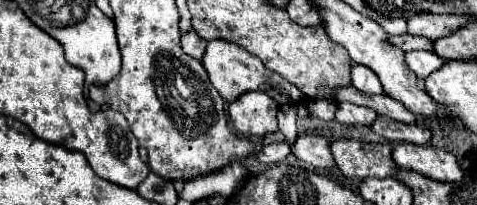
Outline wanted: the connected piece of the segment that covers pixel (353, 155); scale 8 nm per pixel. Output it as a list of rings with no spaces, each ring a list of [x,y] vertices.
[[[333,140],[331,152],[337,168],[347,178],[389,178],[397,174],[391,144],[369,144],[361,140]]]

